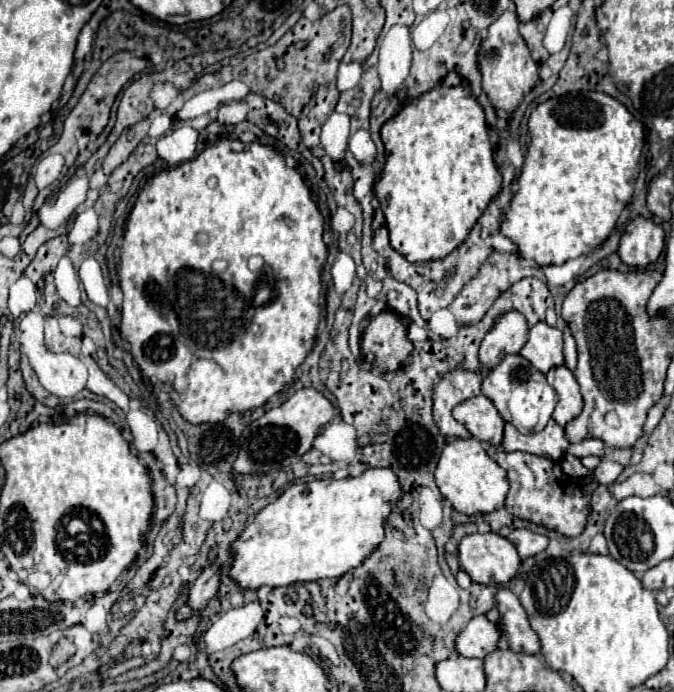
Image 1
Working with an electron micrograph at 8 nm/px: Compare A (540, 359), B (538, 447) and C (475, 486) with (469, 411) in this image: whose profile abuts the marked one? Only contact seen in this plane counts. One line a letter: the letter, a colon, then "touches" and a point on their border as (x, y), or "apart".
A: apart
B: touches (502, 434)
C: touches (476, 438)

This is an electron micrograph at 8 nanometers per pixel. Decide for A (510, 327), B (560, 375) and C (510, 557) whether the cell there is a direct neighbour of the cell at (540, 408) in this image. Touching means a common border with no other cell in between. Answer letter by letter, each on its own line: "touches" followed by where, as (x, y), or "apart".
A: touches (501, 359)
B: touches (555, 392)
C: apart

